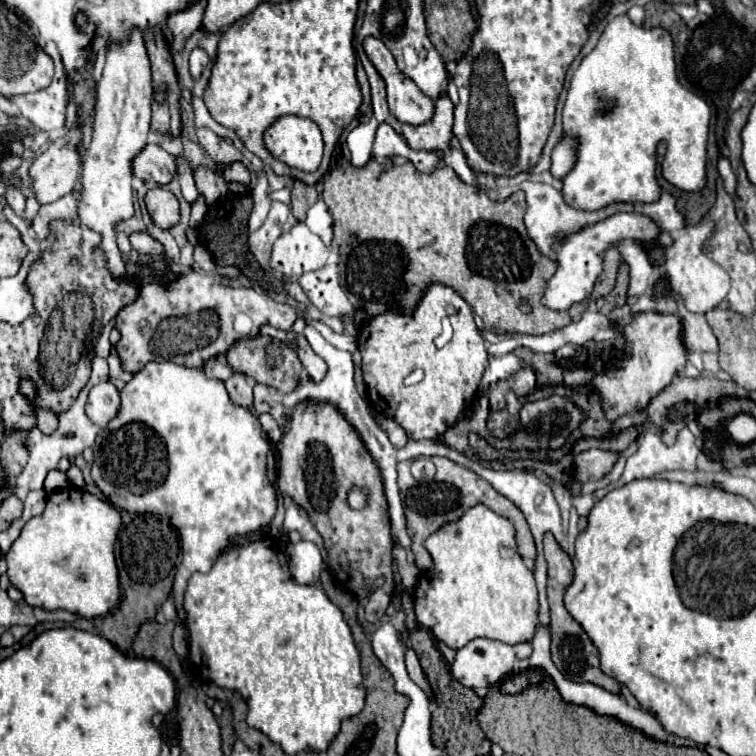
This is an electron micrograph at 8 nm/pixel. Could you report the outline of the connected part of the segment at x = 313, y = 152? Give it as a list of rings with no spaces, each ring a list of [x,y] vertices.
[[[298,115],[280,117],[264,135],[276,159],[302,171],[316,171],[322,161],[322,135],[316,123]]]

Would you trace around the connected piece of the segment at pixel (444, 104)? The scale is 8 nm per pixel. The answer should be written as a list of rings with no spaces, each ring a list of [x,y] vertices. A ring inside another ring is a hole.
[[[448,97],[436,99],[434,117],[424,125],[402,125],[402,137],[412,149],[448,151],[452,139],[454,105]]]

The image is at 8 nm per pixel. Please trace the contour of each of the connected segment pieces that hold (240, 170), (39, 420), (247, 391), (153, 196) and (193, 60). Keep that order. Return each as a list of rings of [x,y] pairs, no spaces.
[[[234,163],[234,165],[224,167],[222,177],[224,177],[226,181],[240,181],[240,183],[244,183],[244,185],[250,183],[250,173],[248,173],[248,169],[246,169],[244,165],[240,165],[240,163]]]
[[[32,405],[32,411],[34,411],[34,417],[36,417],[36,427],[42,431],[42,433],[52,433],[56,429],[56,415],[48,409],[42,409],[42,407],[36,407]]]
[[[232,373],[232,377],[226,381],[226,391],[228,391],[232,403],[236,403],[244,409],[252,409],[252,403],[254,403],[252,387],[254,387],[254,381],[250,381],[242,373]]]
[[[164,187],[150,189],[146,193],[146,205],[148,205],[150,217],[162,229],[170,229],[170,227],[174,227],[180,221],[178,199]]]
[[[194,49],[192,51],[192,55],[190,55],[190,73],[192,73],[192,79],[194,81],[198,81],[200,79],[200,75],[202,75],[202,71],[204,71],[204,67],[208,65],[208,55],[202,51],[202,49]]]

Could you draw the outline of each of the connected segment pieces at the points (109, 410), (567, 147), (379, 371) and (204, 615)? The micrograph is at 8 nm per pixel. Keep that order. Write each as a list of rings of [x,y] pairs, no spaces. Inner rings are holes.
[[[110,381],[100,383],[90,389],[86,415],[92,423],[106,427],[116,417],[118,407],[120,407],[120,395],[118,395],[118,389]]]
[[[564,133],[562,139],[556,143],[556,147],[552,149],[551,154],[550,171],[556,179],[564,179],[568,175],[568,171],[574,167],[576,151],[578,151],[578,139]]]
[[[440,283],[428,287],[414,315],[406,317],[402,313],[388,311],[374,317],[360,331],[358,349],[362,353],[360,367],[370,403],[376,411],[382,411],[384,417],[394,419],[412,441],[442,439],[446,429],[458,421],[466,405],[478,393],[482,373],[488,365],[484,339],[474,323],[470,305],[454,289]],[[448,305],[456,305],[456,313],[450,315],[454,335],[442,349],[436,349],[436,321],[446,317]],[[414,369],[422,369],[424,379],[414,387],[406,387],[404,379]]]
[[[266,537],[262,540],[248,543],[244,547],[230,547],[224,551],[224,555],[220,555],[220,559],[214,563],[214,567],[208,573],[194,573],[188,579],[186,591],[184,591],[184,611],[186,611],[186,619],[184,619],[184,627],[188,631],[188,651],[190,651],[190,663],[194,665],[196,673],[206,679],[207,682],[212,682],[218,687],[224,689],[234,689],[248,705],[248,717],[246,723],[252,729],[262,731],[272,743],[280,745],[282,751],[286,755],[298,755],[302,751],[326,751],[328,745],[332,743],[332,739],[338,735],[340,731],[340,723],[344,719],[350,719],[354,715],[358,715],[364,707],[364,687],[362,687],[362,673],[360,673],[360,655],[358,649],[352,641],[352,633],[348,623],[342,617],[342,611],[326,597],[326,593],[322,591],[320,585],[298,585],[290,571],[284,573],[282,563],[279,557],[280,544],[276,538]]]

